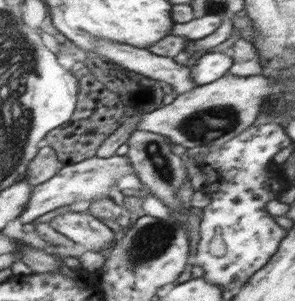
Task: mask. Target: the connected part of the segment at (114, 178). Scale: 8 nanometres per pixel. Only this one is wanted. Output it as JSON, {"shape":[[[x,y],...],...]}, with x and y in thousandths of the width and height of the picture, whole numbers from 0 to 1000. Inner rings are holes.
{"shape":[[[332,518],[271,535],[268,542],[217,545],[217,551],[173,591],[139,615],[115,618],[85,701],[64,728],[81,741],[105,741],[136,714],[193,694],[217,674],[295,668],[322,658],[369,658],[376,621],[403,608],[420,581],[454,575],[437,522],[386,518],[339,525]]]}

